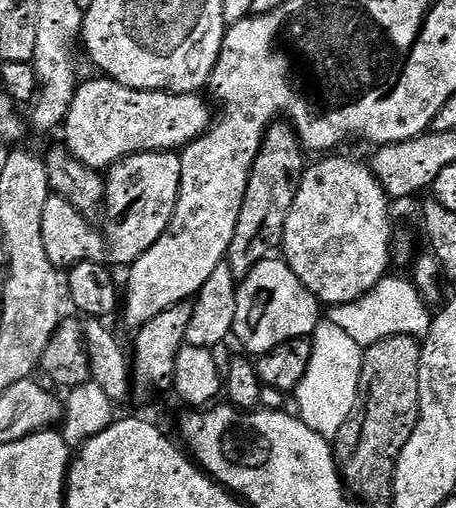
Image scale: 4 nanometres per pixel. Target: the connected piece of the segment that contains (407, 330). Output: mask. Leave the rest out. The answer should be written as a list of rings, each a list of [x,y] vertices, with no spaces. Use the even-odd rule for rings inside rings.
[[[388,275],[369,294],[363,295],[357,301],[331,307],[328,310],[328,322],[345,329],[345,333],[364,349],[373,346],[377,341],[388,339],[389,336],[426,338],[433,318],[430,306],[423,300],[416,286],[408,278],[405,279]]]

